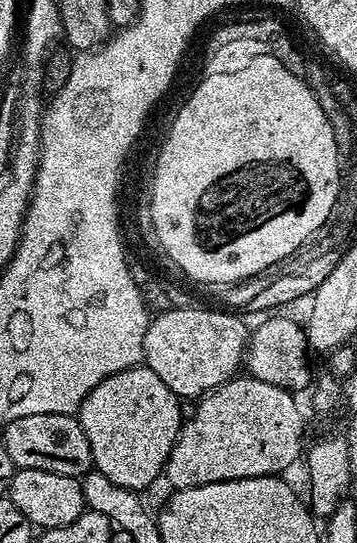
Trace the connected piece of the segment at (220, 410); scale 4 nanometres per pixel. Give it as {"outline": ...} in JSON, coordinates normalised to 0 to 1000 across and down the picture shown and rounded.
{"outline":[[[669,689],[577,724],[513,779],[465,853],[459,884],[496,902],[798,871],[798,862],[832,847],[838,853],[852,832],[846,759],[824,733],[821,720],[697,689]]]}

